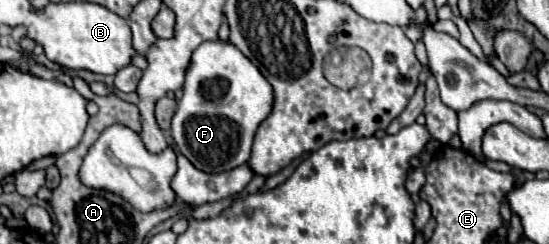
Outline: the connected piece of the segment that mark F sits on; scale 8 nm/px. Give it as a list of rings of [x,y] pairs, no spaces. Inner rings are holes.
[[[207,41],[193,51],[185,93],[171,119],[171,137],[183,157],[205,173],[231,171],[251,157],[259,123],[271,113],[273,89],[261,71],[231,43]]]

